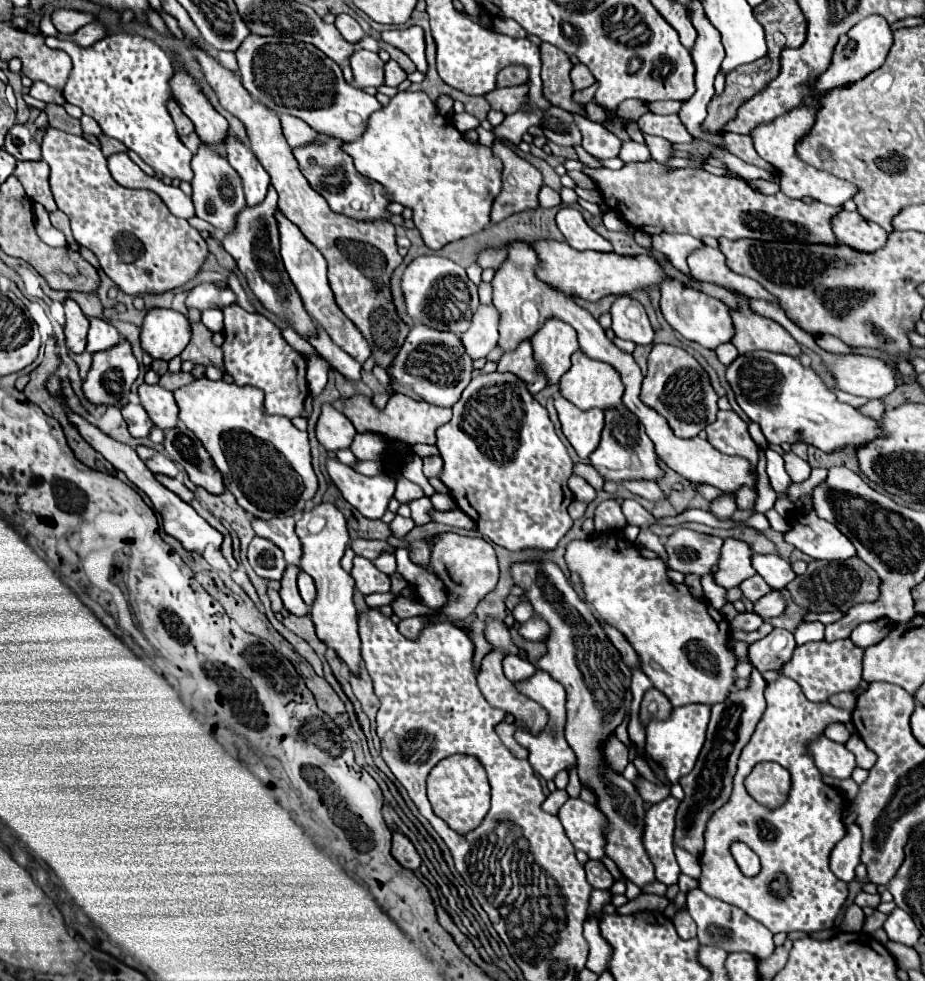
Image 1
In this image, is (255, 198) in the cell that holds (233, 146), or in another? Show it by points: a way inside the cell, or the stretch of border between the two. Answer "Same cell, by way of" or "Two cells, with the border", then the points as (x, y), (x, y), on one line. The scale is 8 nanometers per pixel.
Same cell, by way of (243, 151)

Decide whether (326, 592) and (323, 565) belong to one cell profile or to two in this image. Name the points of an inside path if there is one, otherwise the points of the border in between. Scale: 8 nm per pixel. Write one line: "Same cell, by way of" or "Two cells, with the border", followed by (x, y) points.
Same cell, by way of (324, 579)

